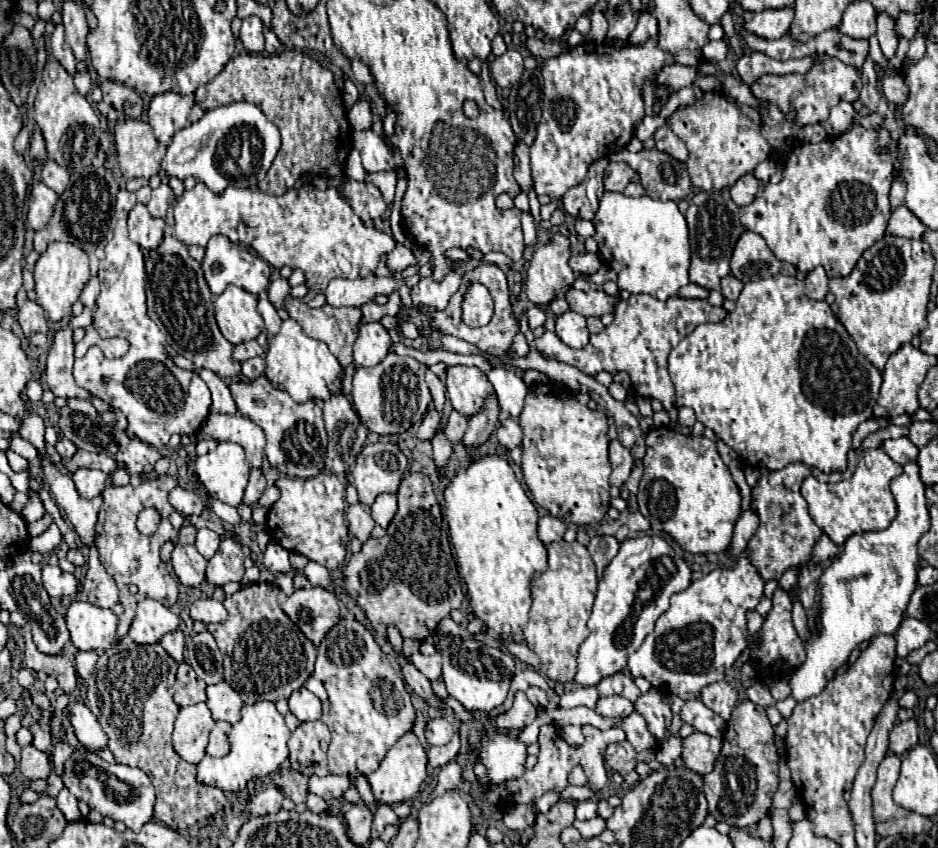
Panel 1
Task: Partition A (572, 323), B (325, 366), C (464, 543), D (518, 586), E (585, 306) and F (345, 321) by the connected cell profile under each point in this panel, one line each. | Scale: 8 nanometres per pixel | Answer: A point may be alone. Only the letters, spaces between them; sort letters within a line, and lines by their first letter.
A
B
C D
E
F

